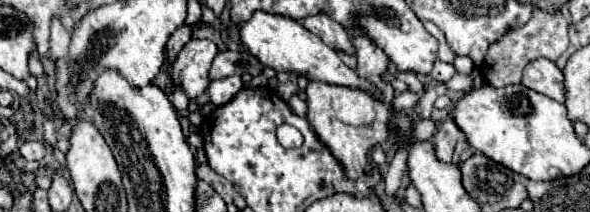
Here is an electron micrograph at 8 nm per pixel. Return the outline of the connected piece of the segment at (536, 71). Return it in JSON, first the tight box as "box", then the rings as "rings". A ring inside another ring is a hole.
{"box":[522,58,564,102],"rings":[[[536,58],[524,68],[522,86],[540,92],[556,102],[564,102],[564,76],[554,62],[546,58]]]}

